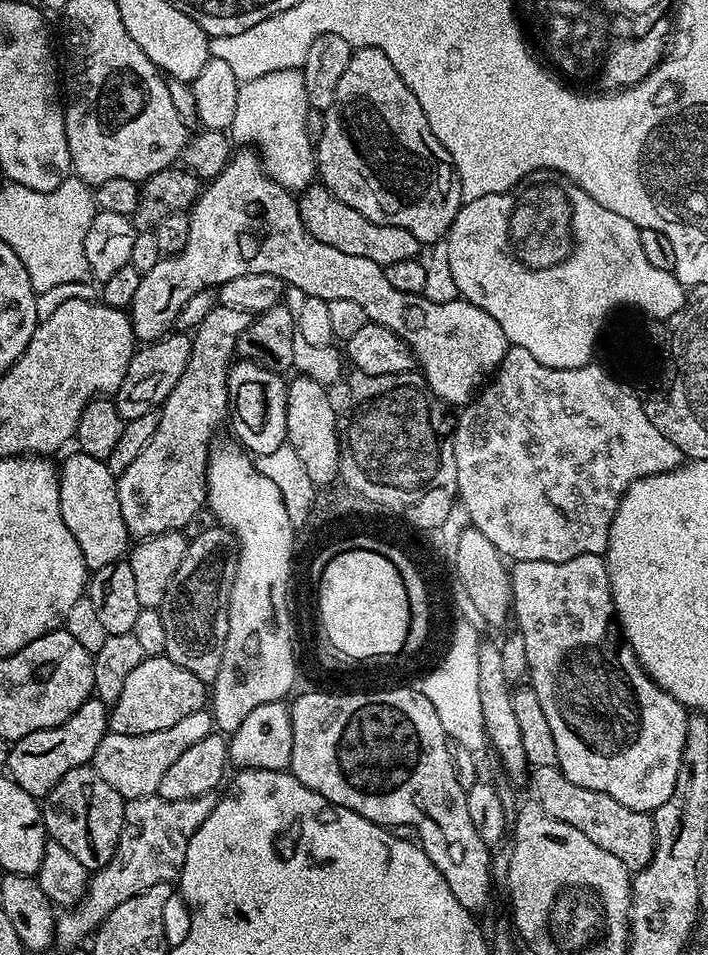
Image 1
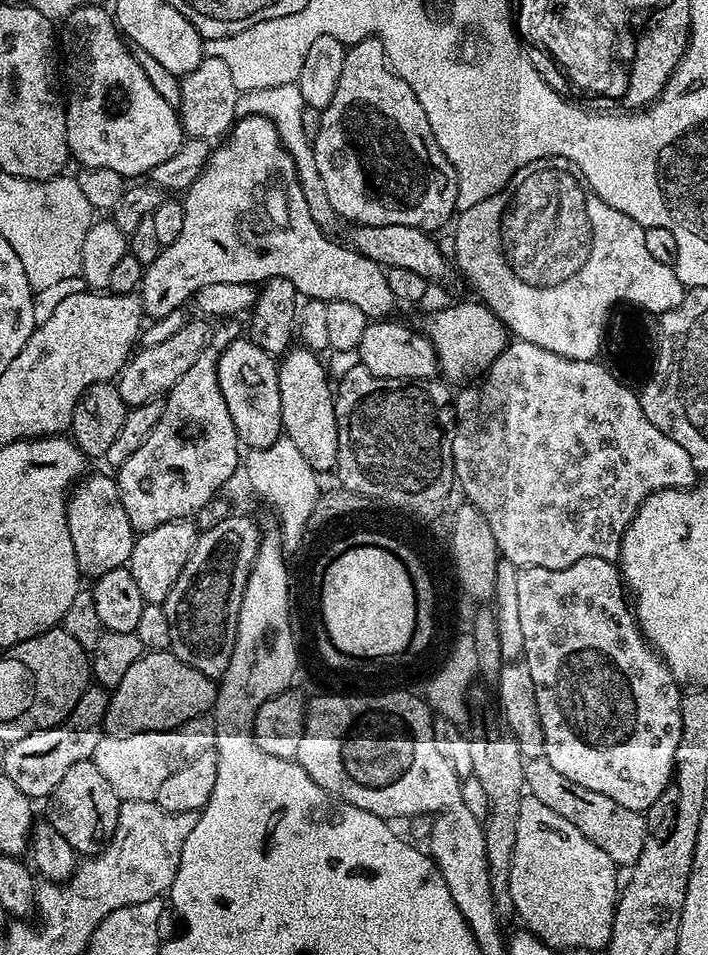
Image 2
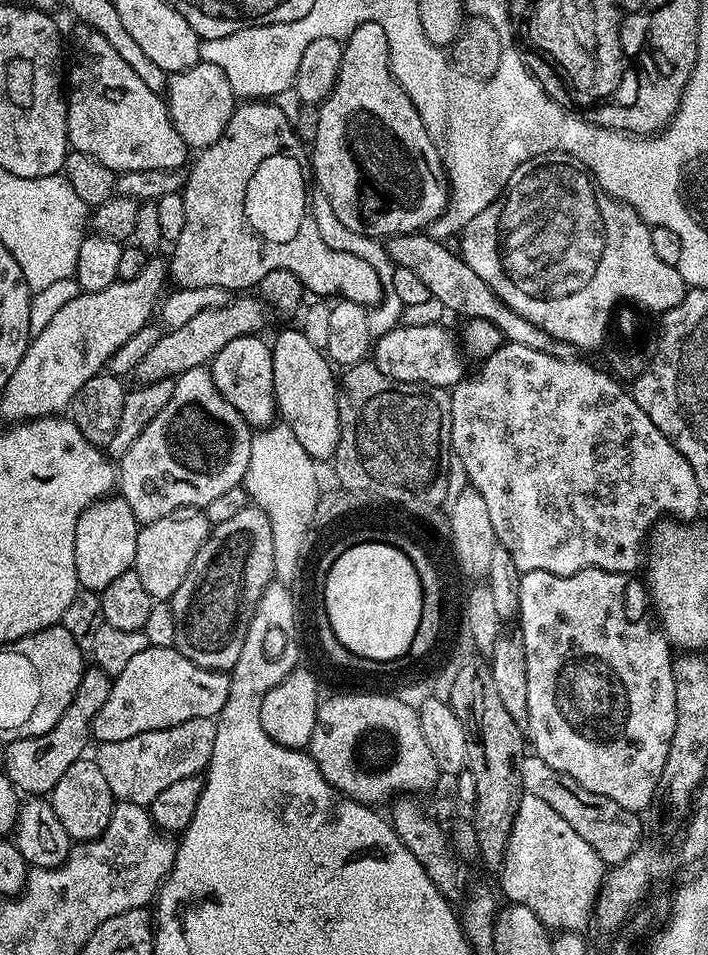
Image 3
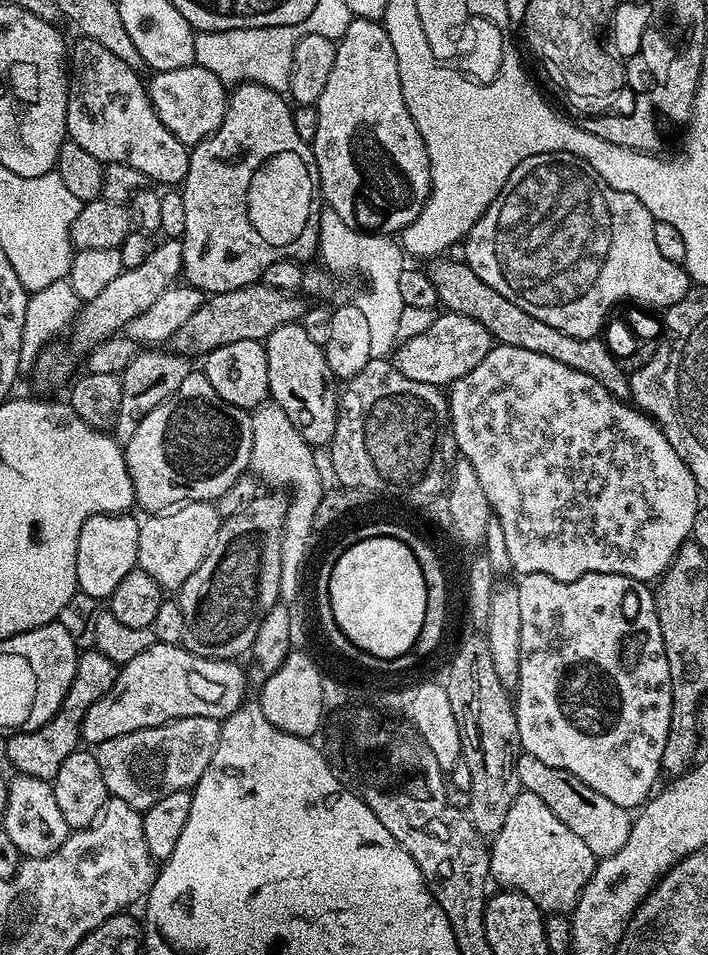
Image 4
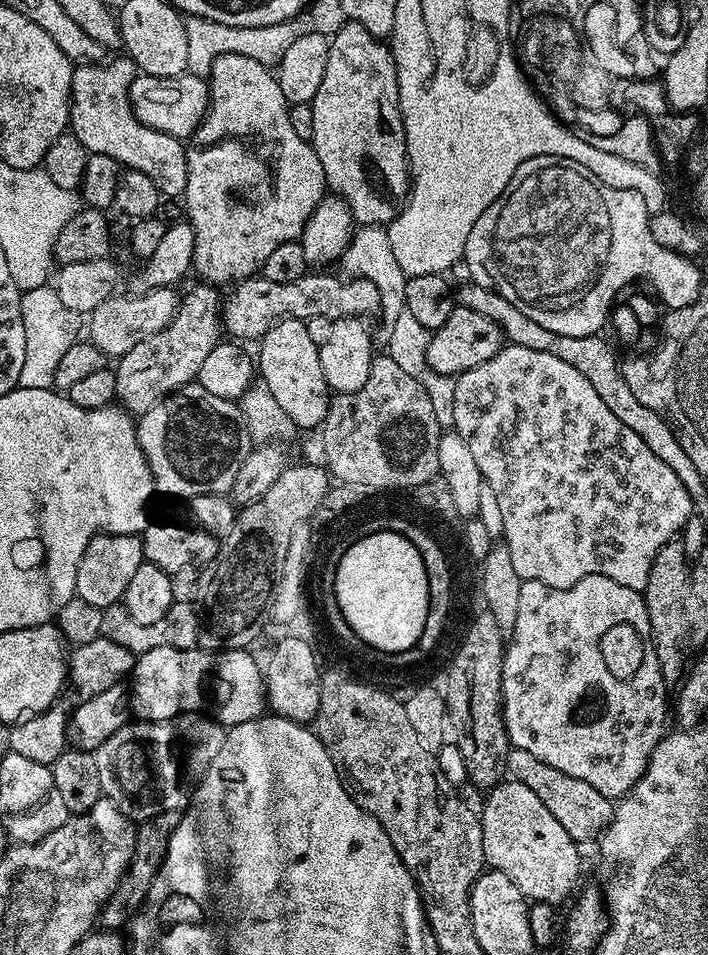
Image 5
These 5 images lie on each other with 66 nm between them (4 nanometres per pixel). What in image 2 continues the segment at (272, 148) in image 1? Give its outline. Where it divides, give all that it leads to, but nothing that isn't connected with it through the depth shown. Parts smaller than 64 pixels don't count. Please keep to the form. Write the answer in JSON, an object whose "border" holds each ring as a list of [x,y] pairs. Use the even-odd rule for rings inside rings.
{"border":[[[295,84],[270,86],[266,90],[240,93],[236,115],[237,117],[261,116],[275,126],[282,146],[292,156],[292,165],[296,168],[296,178],[300,181],[300,189],[308,203],[308,215],[311,223],[316,226],[324,226],[320,224],[328,224],[331,220],[335,221],[337,214],[330,206],[330,198],[326,198],[326,190],[322,190],[322,178],[318,175],[318,166],[314,162],[312,153],[312,141],[306,138],[306,134],[302,134],[302,110],[305,106],[300,89]]]}

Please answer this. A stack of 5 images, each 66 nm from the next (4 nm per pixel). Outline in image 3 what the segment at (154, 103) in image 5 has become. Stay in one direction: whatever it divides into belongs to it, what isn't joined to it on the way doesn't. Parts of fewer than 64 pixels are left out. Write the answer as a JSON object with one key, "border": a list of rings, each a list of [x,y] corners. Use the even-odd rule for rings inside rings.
{"border":[[[201,62],[169,75],[166,103],[174,130],[178,130],[185,144],[189,149],[203,150],[222,138],[222,130],[226,130],[226,122],[230,122],[232,111],[238,106],[238,97],[218,66]]]}

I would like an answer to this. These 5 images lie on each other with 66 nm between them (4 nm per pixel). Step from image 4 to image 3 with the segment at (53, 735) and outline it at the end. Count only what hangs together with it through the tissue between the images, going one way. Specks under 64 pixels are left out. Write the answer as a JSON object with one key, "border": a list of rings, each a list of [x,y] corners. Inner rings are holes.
{"border":[[[95,666],[85,667],[82,674],[82,682],[62,718],[54,722],[46,734],[38,734],[30,738],[21,740],[10,740],[3,745],[6,750],[6,762],[2,765],[2,770],[10,778],[12,785],[21,793],[31,794],[33,797],[40,798],[45,794],[51,793],[52,788],[85,755],[84,747],[92,740],[92,723],[94,714],[102,710],[106,698],[112,689],[113,677],[107,676],[103,670]]]}

